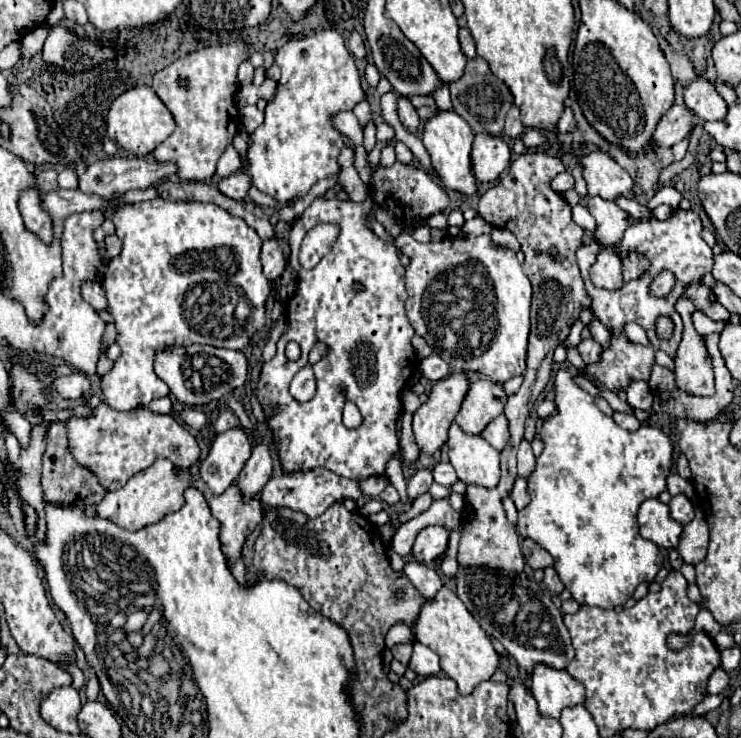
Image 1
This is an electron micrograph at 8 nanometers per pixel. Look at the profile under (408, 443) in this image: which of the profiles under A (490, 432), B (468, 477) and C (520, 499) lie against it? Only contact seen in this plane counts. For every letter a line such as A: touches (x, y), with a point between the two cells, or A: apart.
A: apart
B: apart
C: apart

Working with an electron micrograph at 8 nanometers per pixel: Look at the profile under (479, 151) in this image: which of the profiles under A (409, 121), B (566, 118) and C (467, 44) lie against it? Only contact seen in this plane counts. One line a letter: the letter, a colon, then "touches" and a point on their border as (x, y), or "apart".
A: apart
B: apart
C: apart

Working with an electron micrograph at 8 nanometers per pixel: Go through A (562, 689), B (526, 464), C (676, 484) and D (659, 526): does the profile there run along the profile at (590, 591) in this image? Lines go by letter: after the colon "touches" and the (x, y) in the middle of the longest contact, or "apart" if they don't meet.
A: apart
B: touches (533, 469)
C: touches (666, 480)
D: touches (638, 524)

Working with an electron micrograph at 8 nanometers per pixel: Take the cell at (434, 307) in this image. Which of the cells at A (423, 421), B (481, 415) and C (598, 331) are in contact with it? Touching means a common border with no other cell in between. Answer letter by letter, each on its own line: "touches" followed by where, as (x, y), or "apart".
A: touches (460, 370)
B: touches (489, 379)
C: apart

